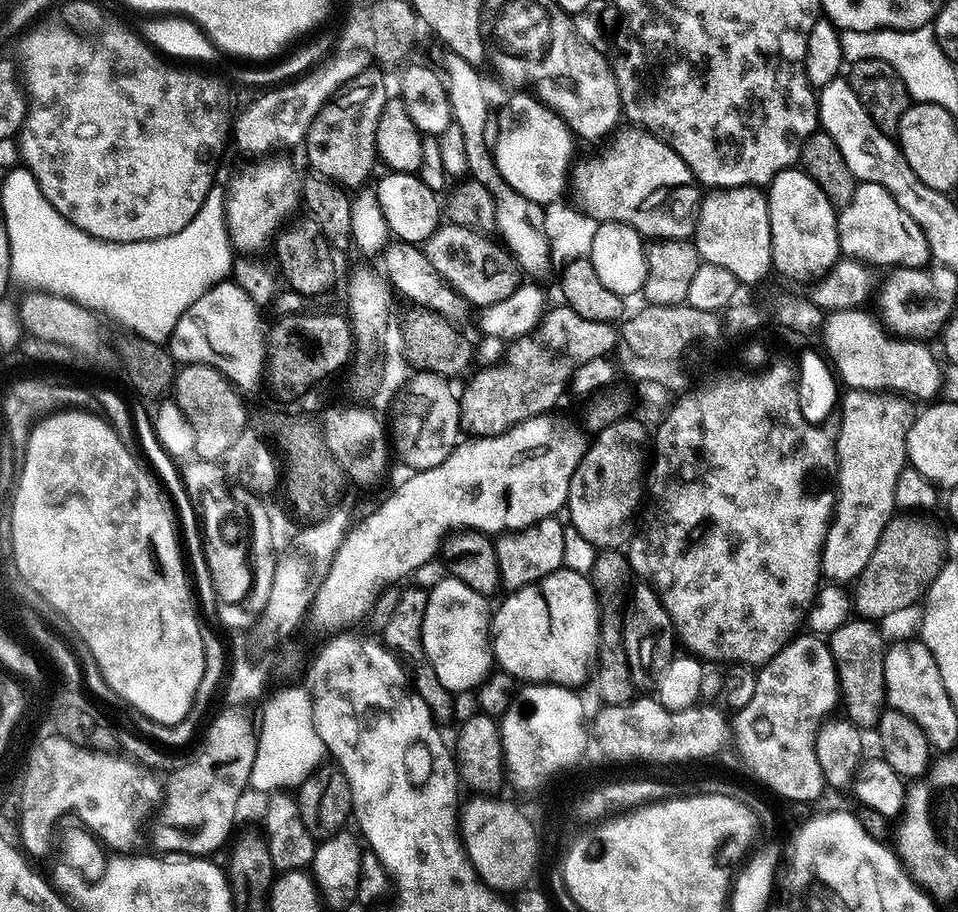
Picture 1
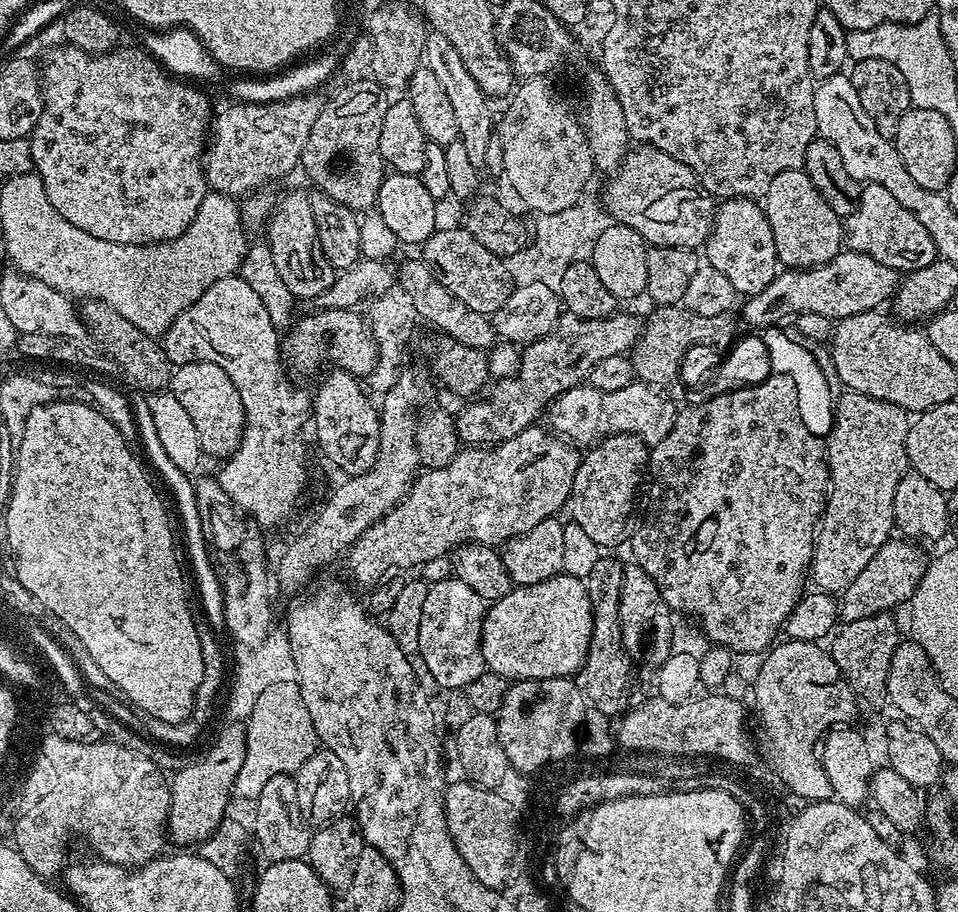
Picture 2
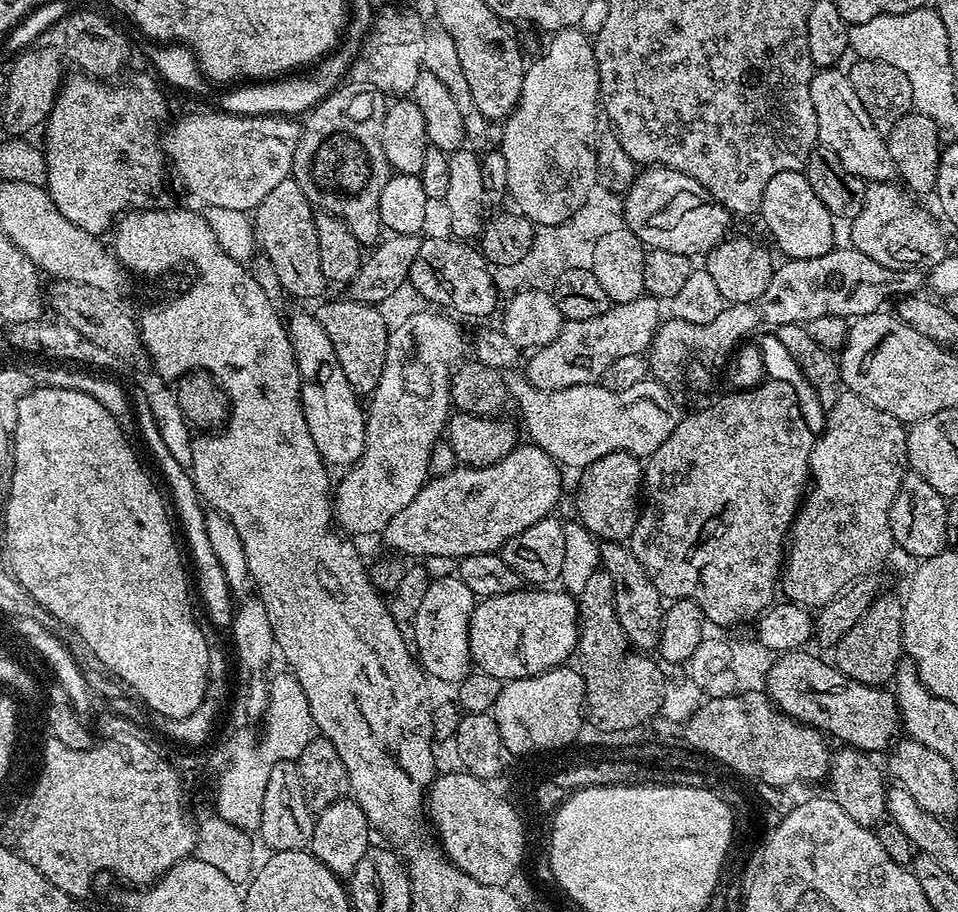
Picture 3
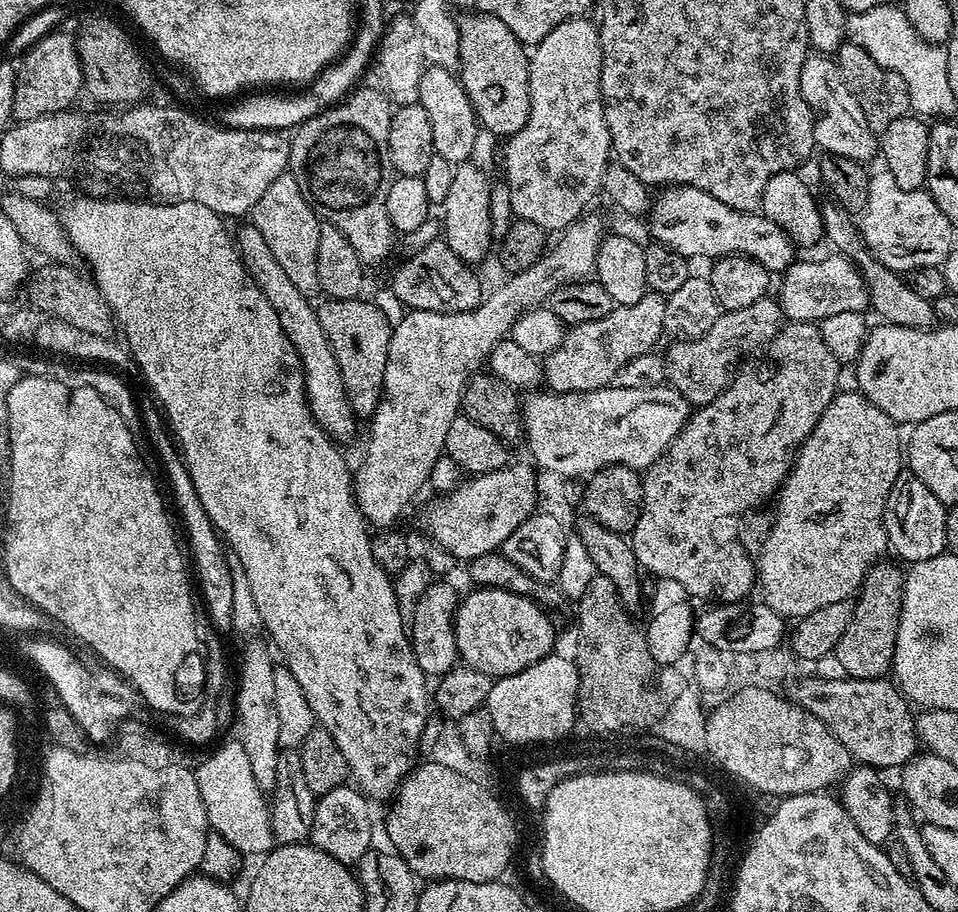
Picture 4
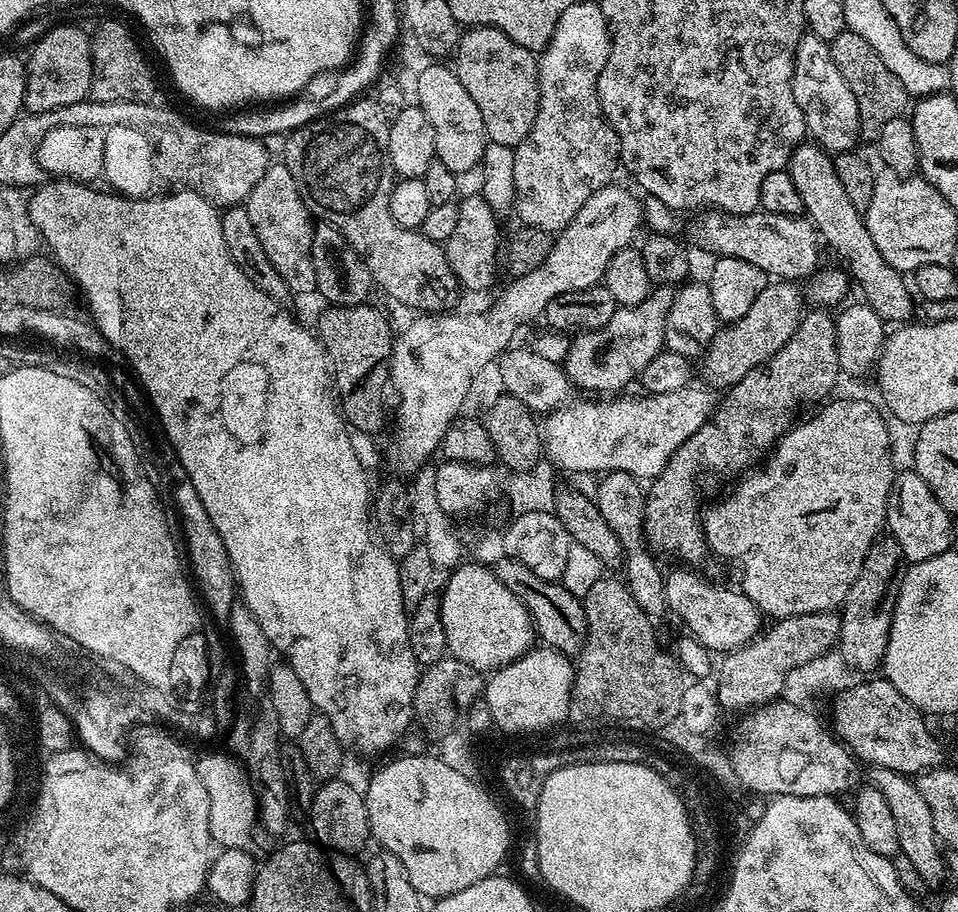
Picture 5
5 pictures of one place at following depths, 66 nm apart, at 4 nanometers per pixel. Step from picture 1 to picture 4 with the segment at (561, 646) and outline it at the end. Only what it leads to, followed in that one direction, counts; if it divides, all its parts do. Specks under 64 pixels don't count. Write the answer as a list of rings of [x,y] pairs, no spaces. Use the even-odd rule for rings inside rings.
[[[476,588],[456,606],[456,651],[465,665],[499,678],[513,676],[546,658],[556,644],[553,617],[539,604],[501,588]]]

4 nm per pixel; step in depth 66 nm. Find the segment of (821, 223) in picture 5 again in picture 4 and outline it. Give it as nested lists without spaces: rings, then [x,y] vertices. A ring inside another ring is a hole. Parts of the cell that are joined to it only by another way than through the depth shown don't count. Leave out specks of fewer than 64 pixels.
[[[835,202],[825,203],[821,207],[824,234],[827,243],[832,243],[837,253],[852,261],[860,272],[868,291],[868,303],[871,311],[880,315],[879,319],[885,324],[897,324],[907,328],[931,329],[937,323],[936,312],[932,309],[932,301],[922,298],[915,290],[909,287],[909,281],[903,275],[890,270],[864,244],[860,230],[853,213],[846,211],[843,206]]]

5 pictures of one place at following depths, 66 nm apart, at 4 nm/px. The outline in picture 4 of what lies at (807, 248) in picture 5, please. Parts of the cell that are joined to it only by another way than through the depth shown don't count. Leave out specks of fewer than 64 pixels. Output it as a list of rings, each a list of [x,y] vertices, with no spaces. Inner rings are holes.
[[[688,184],[668,186],[661,192],[664,193],[651,201],[646,213],[655,243],[664,244],[689,258],[701,256],[707,262],[715,262],[722,256],[749,256],[770,274],[785,273],[797,259],[792,239],[759,211],[734,210],[726,206],[726,202],[718,202],[718,198]]]

